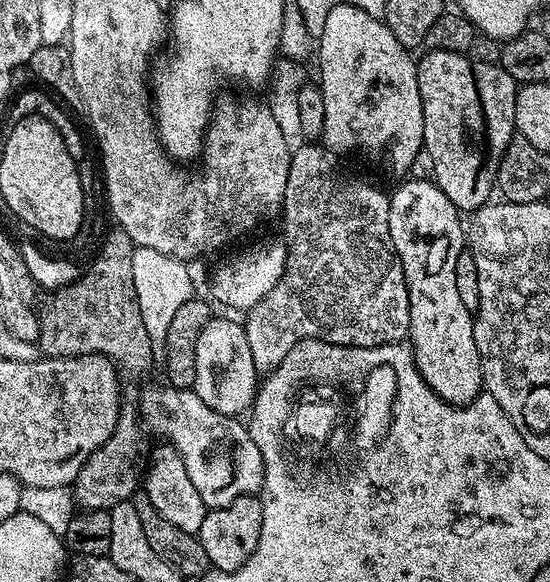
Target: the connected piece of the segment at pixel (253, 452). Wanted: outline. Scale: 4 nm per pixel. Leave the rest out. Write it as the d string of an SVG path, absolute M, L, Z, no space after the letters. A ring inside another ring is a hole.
M160 385L144 391L137 406L138 412L146 428L150 432L152 429L159 439L173 446L181 459L185 459L185 471L189 471L189 479L193 482L193 487L197 487L197 495L201 495L207 508L229 507L233 499L258 494L263 488L263 460L261 451L257 451L257 443L253 443L250 428L244 422L242 425L239 417L221 415L213 411L213 407L205 407L205 403L201 403L201 399L195 394L194 388L172 389Z

